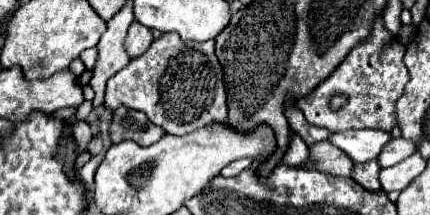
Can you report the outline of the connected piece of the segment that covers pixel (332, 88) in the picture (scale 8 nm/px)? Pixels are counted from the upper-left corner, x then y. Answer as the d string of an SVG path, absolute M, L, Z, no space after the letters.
M375 16L373 20L373 28L367 36L367 40L361 40L347 56L345 60L339 64L339 68L335 68L335 72L331 72L317 88L313 88L307 96L301 96L295 100L295 106L305 114L305 118L319 128L327 128L329 132L343 132L349 128L375 128L375 130L393 130L395 126L395 102L397 98L403 94L403 88L409 80L409 72L403 64L403 56L405 56L405 46L399 42L399 38L395 38L387 28L381 16Z

